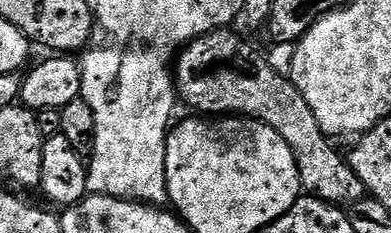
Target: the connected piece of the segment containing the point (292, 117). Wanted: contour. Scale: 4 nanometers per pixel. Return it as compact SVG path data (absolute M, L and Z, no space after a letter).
M230 28L214 30L210 34L200 36L195 42L189 42L177 55L172 66L176 83L176 94L191 106L191 111L202 116L241 116L253 118L272 128L292 148L292 156L296 160L298 178L302 181L302 190L307 195L332 203L339 208L349 207L352 202L359 202L367 193L366 185L352 172L349 161L334 151L334 146L328 135L322 131L312 108L308 108L308 100L300 96L300 92L285 73L273 70L248 43Z

